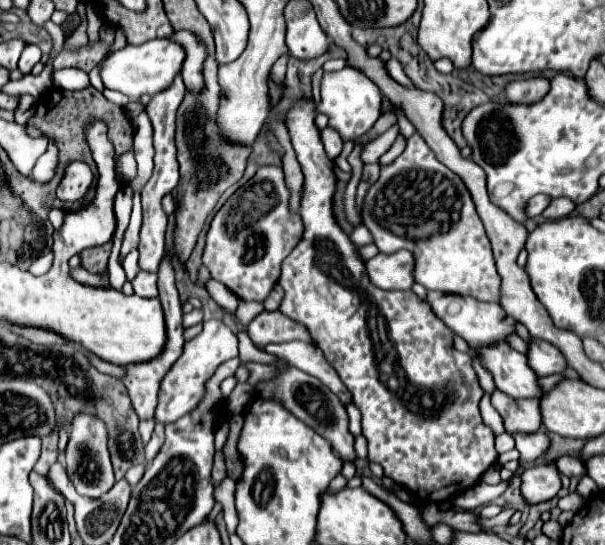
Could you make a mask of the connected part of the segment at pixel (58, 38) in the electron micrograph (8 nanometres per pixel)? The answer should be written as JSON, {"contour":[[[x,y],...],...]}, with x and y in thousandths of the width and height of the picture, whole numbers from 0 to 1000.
{"contour":[[[78,40],[78,44],[74,44],[74,55],[84,62],[84,73],[88,73],[88,103],[94,103],[94,99],[101,95],[104,77],[107,77],[104,55],[101,55],[101,48],[91,48],[88,40]]]}

